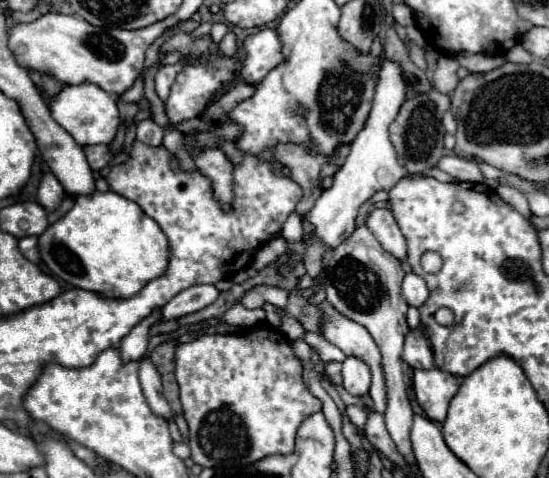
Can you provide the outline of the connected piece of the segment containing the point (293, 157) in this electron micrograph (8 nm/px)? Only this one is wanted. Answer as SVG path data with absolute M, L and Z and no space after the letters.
M295 144L277 146L275 148L275 158L291 170L291 178L303 188L303 198L299 200L295 210L301 216L305 216L313 208L315 200L321 194L319 172L329 160L325 156L311 156L305 146L295 146Z

